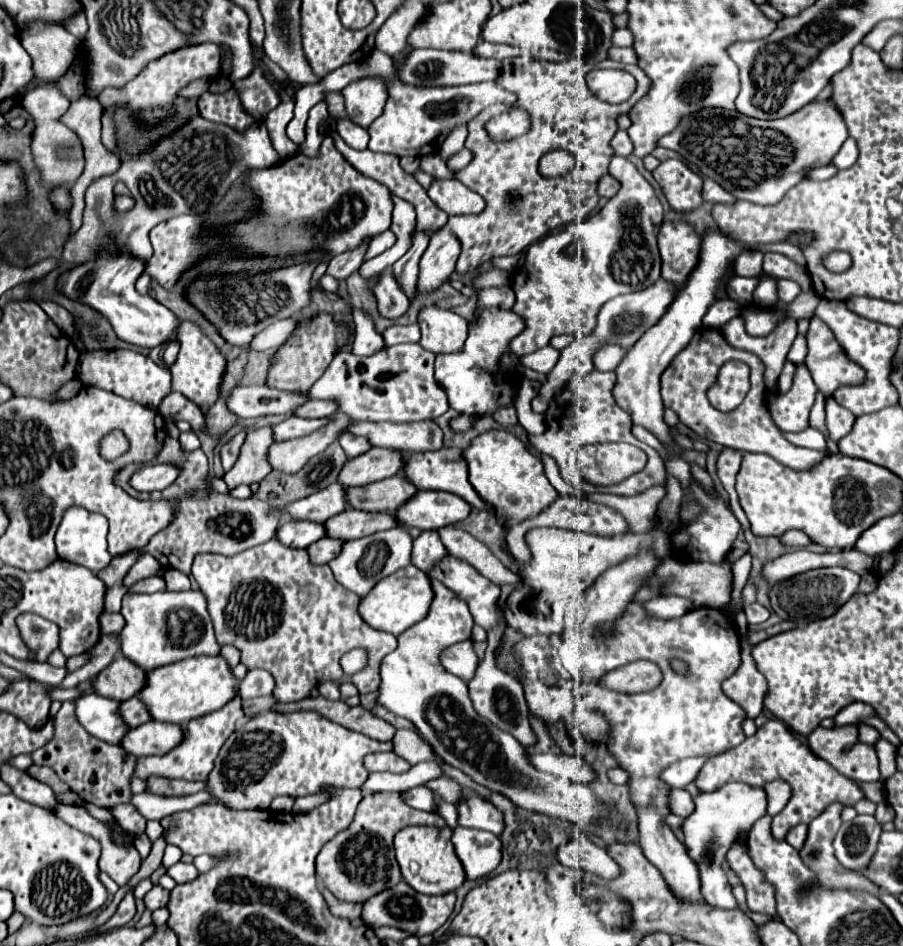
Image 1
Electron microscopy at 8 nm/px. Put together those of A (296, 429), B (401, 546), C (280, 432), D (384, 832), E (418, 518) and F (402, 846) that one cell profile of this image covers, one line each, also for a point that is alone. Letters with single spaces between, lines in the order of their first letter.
A C
B
D
E
F

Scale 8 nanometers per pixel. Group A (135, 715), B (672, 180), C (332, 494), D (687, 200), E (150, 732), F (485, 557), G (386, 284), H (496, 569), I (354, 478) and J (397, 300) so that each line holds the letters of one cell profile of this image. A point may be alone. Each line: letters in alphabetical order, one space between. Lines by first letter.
A
B D
C
E
F H
G J
I

